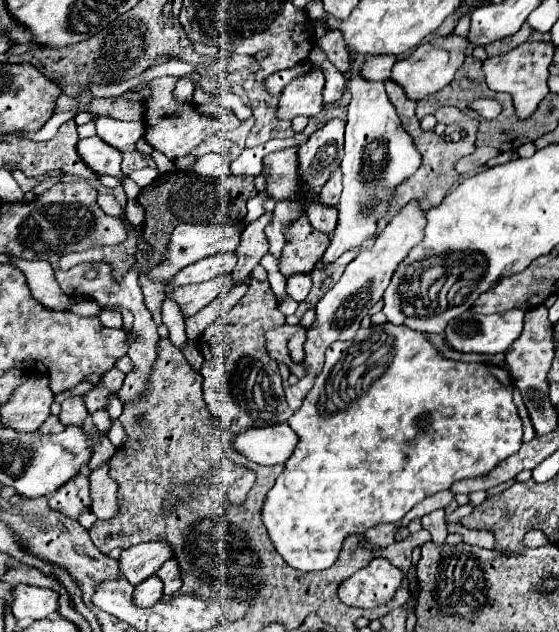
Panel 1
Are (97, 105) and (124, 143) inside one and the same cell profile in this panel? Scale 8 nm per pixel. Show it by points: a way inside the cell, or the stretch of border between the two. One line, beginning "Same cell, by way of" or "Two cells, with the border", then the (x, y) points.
Two cells, with the border (97, 117), (113, 117), (127, 122), (139, 121), (144, 123)

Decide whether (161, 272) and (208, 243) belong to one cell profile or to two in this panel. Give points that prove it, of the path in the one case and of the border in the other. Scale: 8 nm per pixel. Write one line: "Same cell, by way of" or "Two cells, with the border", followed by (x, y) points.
Same cell, by way of (200, 244)

